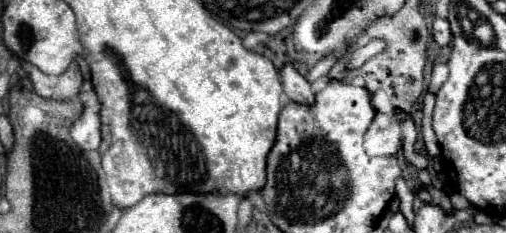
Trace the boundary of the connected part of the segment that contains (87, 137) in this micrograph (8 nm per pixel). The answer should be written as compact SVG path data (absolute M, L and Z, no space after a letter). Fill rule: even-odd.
M91 80L83 82L79 98L83 102L83 112L71 126L71 138L83 150L97 150L101 144L101 100Z

